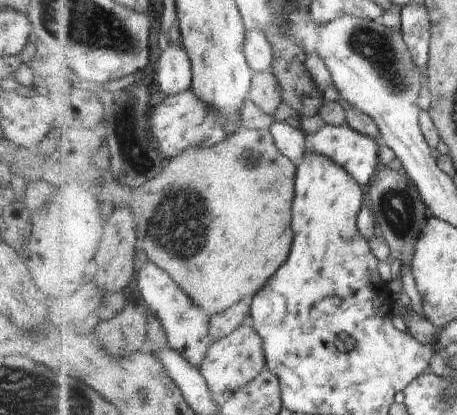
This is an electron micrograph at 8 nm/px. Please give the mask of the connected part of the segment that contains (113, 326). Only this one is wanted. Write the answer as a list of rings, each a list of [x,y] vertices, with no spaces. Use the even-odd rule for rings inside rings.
[[[129,303],[128,306],[116,318],[104,321],[98,319],[96,322],[96,331],[102,344],[106,346],[106,350],[115,356],[132,357],[138,350],[145,348],[146,340],[148,340],[148,316],[152,312],[143,303]]]

